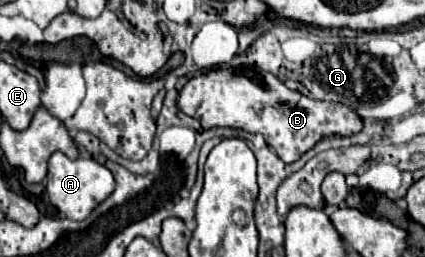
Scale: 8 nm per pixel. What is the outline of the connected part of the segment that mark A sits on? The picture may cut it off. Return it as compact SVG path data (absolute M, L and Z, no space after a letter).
M62 151L52 153L48 159L48 175L46 175L46 193L50 203L57 208L59 215L68 217L72 221L86 219L92 209L102 203L114 191L114 177L112 173L90 157L68 159Z

